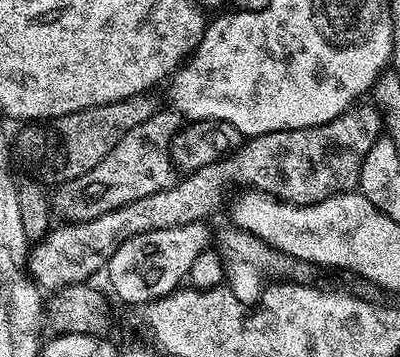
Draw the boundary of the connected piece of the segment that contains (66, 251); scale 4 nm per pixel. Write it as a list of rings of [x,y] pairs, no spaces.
[[[355,106],[344,114],[332,118],[332,122],[324,122],[320,126],[308,126],[300,130],[280,130],[263,136],[251,136],[241,146],[235,147],[229,154],[223,155],[213,164],[195,168],[189,174],[183,175],[171,188],[156,190],[156,194],[148,194],[148,198],[136,198],[136,202],[128,202],[116,210],[108,210],[91,220],[81,222],[62,222],[59,226],[51,227],[46,237],[31,247],[28,257],[28,275],[39,288],[53,294],[69,284],[79,284],[89,281],[103,271],[106,263],[120,250],[128,238],[136,238],[136,234],[148,234],[152,230],[168,230],[176,226],[205,221],[205,216],[214,212],[214,204],[222,200],[222,195],[233,184],[242,184],[247,189],[256,192],[267,192],[289,204],[315,204],[329,196],[341,192],[353,192],[358,188],[358,179],[362,169],[362,159],[372,150],[384,132],[384,117],[377,107],[361,108]]]

